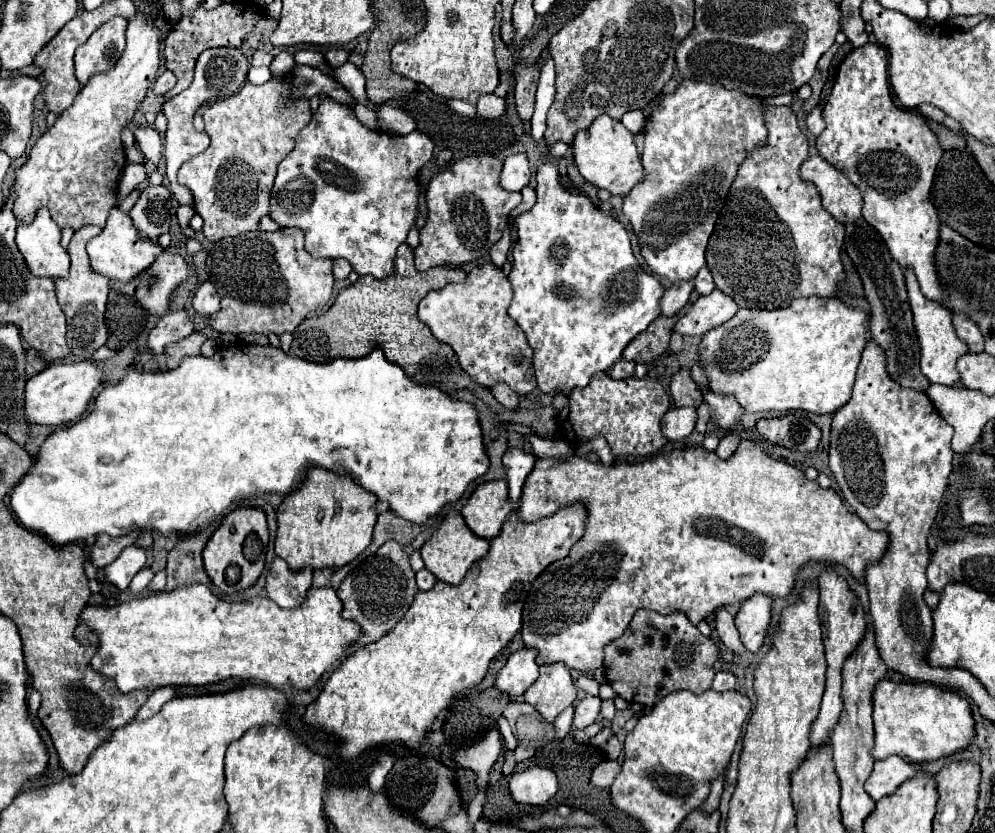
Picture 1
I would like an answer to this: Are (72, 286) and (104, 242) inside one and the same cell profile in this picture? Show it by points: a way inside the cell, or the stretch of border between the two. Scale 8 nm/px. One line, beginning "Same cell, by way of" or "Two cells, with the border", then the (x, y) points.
Two cells, with the border (101, 229), (101, 232), (87, 243), (87, 253), (92, 270), (110, 279)

